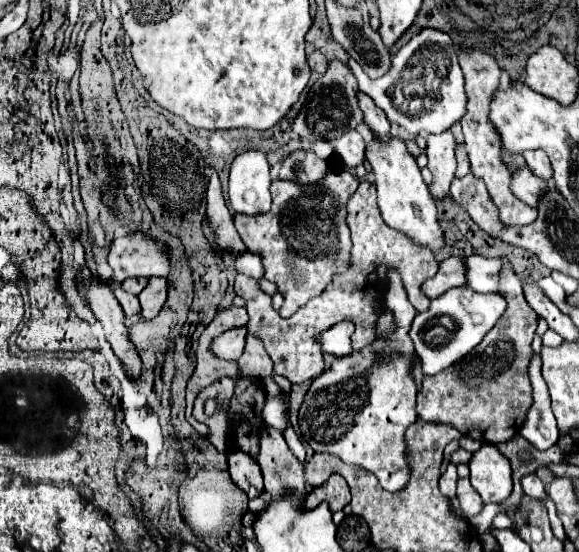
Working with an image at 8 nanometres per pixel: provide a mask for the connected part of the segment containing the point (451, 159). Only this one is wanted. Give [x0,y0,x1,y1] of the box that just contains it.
[425,128,457,198]

